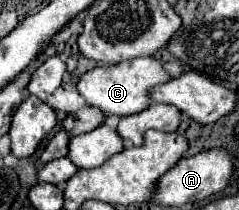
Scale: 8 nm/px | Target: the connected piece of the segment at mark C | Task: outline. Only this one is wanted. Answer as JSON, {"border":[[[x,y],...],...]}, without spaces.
{"border":[[[137,57],[125,63],[109,65],[109,67],[95,67],[87,71],[79,81],[77,81],[77,93],[85,99],[87,105],[97,107],[99,111],[105,111],[105,117],[125,117],[133,115],[137,111],[143,111],[149,107],[149,89],[169,81],[171,75],[163,71],[163,63],[153,59],[153,57]]]}

